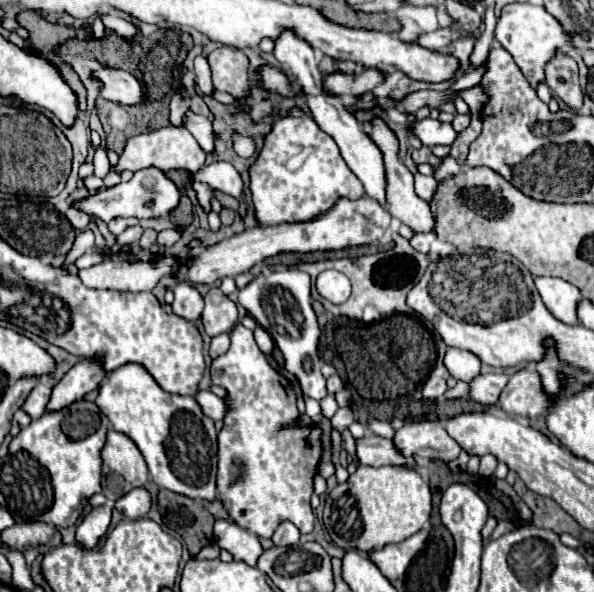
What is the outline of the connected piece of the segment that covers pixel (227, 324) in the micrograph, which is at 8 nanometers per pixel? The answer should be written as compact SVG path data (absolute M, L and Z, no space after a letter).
M212 287L206 293L204 301L206 305L202 311L202 325L210 337L228 333L238 323L236 303L230 297L226 297L218 287Z

